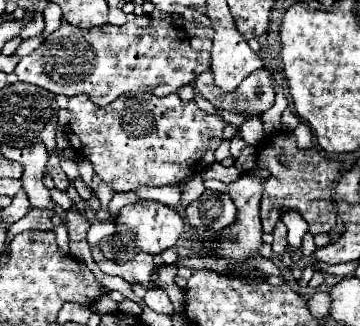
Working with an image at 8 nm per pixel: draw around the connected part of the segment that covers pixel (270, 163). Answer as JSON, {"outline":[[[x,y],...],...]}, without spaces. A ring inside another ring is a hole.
{"outline":[[[278,133],[274,139],[264,143],[262,155],[260,155],[262,165],[270,171],[270,177],[264,181],[264,195],[262,195],[262,207],[260,207],[260,217],[262,217],[262,229],[264,233],[272,233],[274,225],[282,217],[282,209],[298,209],[304,217],[304,221],[310,227],[312,235],[318,233],[328,233],[336,227],[336,203],[334,203],[334,187],[338,181],[338,175],[342,171],[342,165],[334,159],[328,159],[322,151],[314,149],[298,149],[296,147],[296,137],[292,133]],[[278,155],[286,155],[288,165],[280,165]]]}

